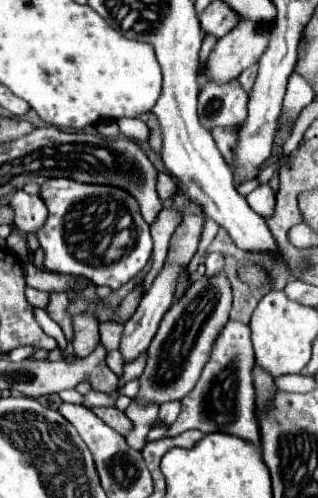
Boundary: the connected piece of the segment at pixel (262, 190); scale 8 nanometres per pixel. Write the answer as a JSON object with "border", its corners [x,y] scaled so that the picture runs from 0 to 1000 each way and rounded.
{"border":[[[849,363],[843,367],[830,367],[830,371],[818,371],[811,380],[799,380],[780,396],[774,396],[774,404],[780,404],[780,412],[811,428],[811,432],[855,432],[855,424],[862,424],[862,380],[849,376]]]}

